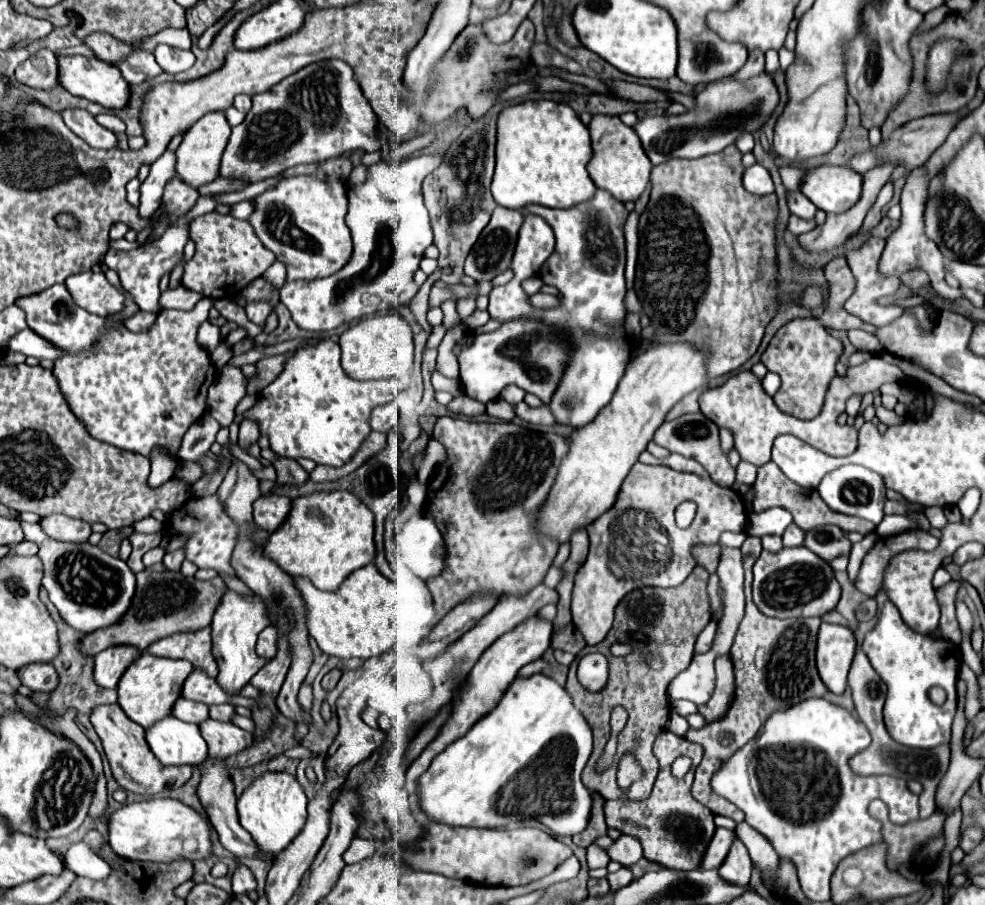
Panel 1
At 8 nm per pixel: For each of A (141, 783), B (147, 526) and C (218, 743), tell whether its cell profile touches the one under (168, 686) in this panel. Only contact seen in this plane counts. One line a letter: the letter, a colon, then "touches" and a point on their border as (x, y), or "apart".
A: touches (129, 717)
B: apart
C: apart

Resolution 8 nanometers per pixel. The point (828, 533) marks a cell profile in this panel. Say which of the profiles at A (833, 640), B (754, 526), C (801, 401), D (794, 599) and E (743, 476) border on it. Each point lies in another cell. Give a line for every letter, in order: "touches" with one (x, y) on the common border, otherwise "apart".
A: apart
B: apart
C: apart
D: touches (815, 553)
E: apart

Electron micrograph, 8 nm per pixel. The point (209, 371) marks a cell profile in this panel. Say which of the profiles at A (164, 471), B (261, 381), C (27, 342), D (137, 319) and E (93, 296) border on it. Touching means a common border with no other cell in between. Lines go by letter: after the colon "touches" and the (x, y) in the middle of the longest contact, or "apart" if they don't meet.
A: touches (163, 451)
B: apart
C: touches (47, 340)
D: touches (140, 330)
E: touches (80, 306)

